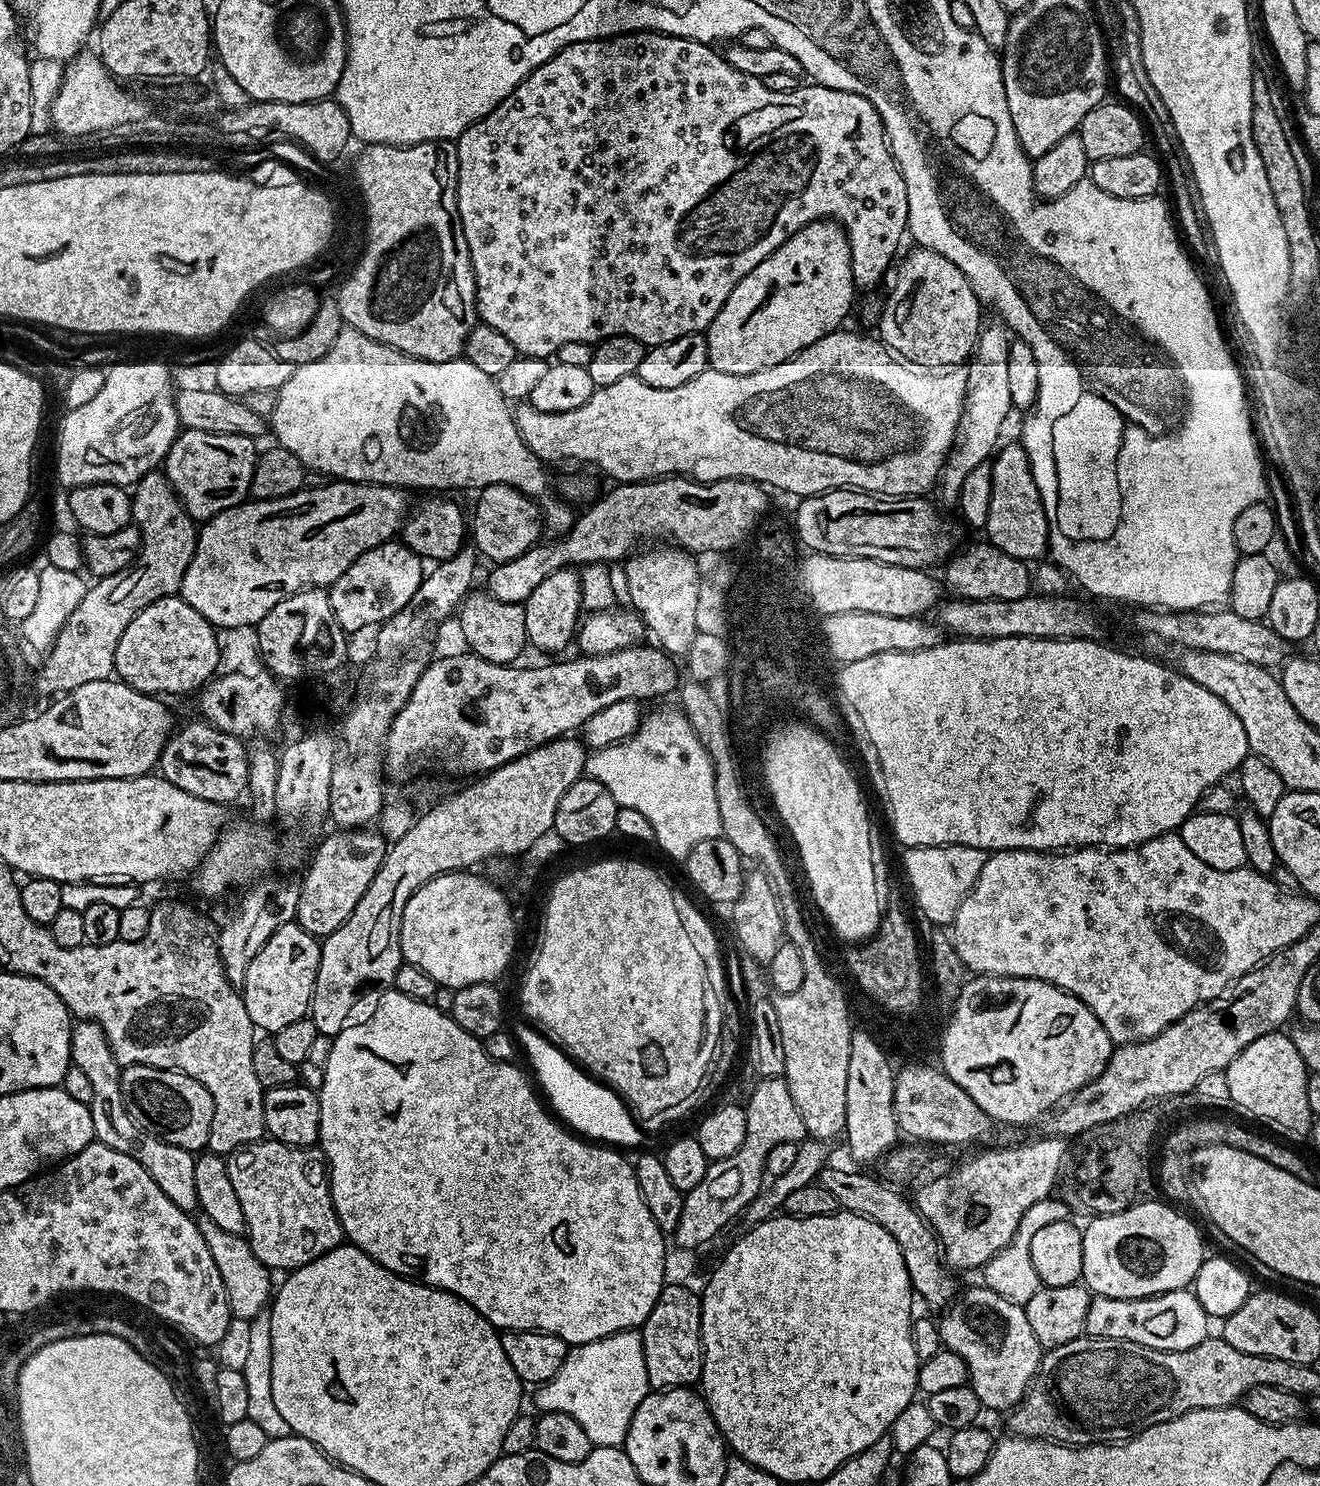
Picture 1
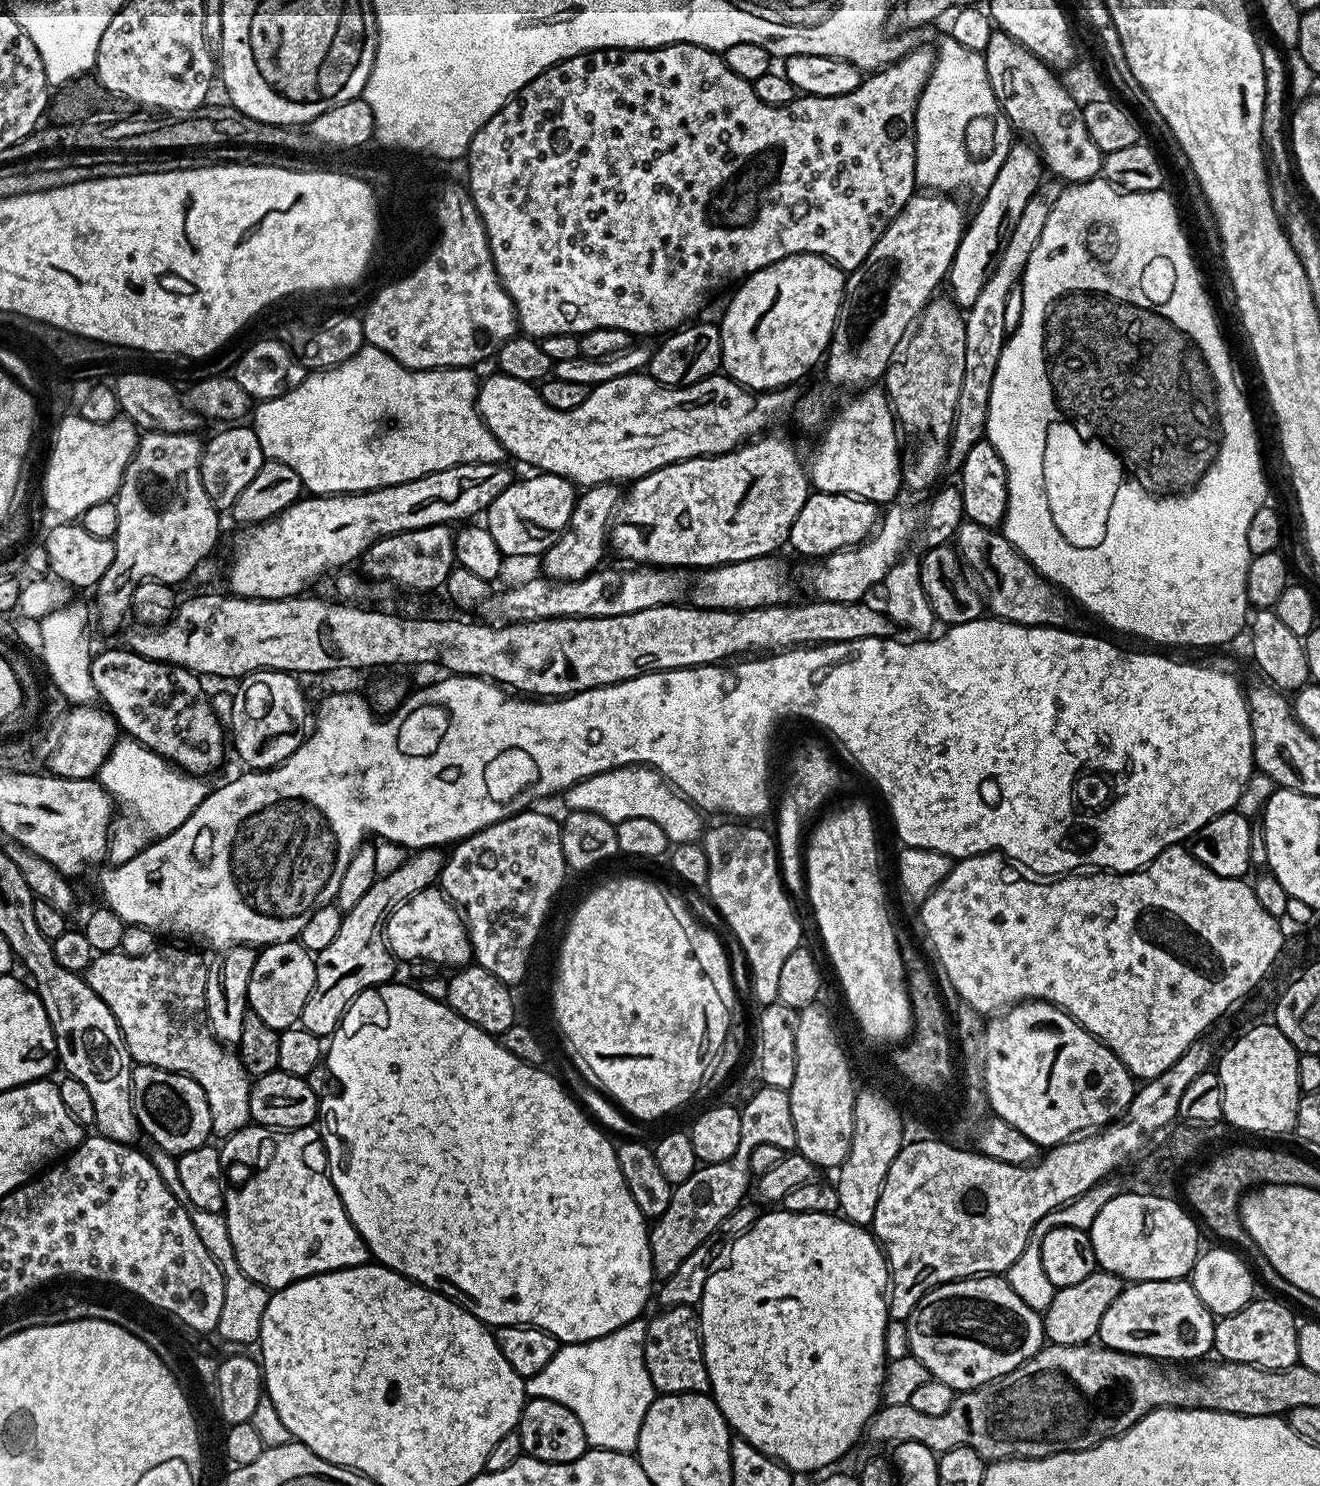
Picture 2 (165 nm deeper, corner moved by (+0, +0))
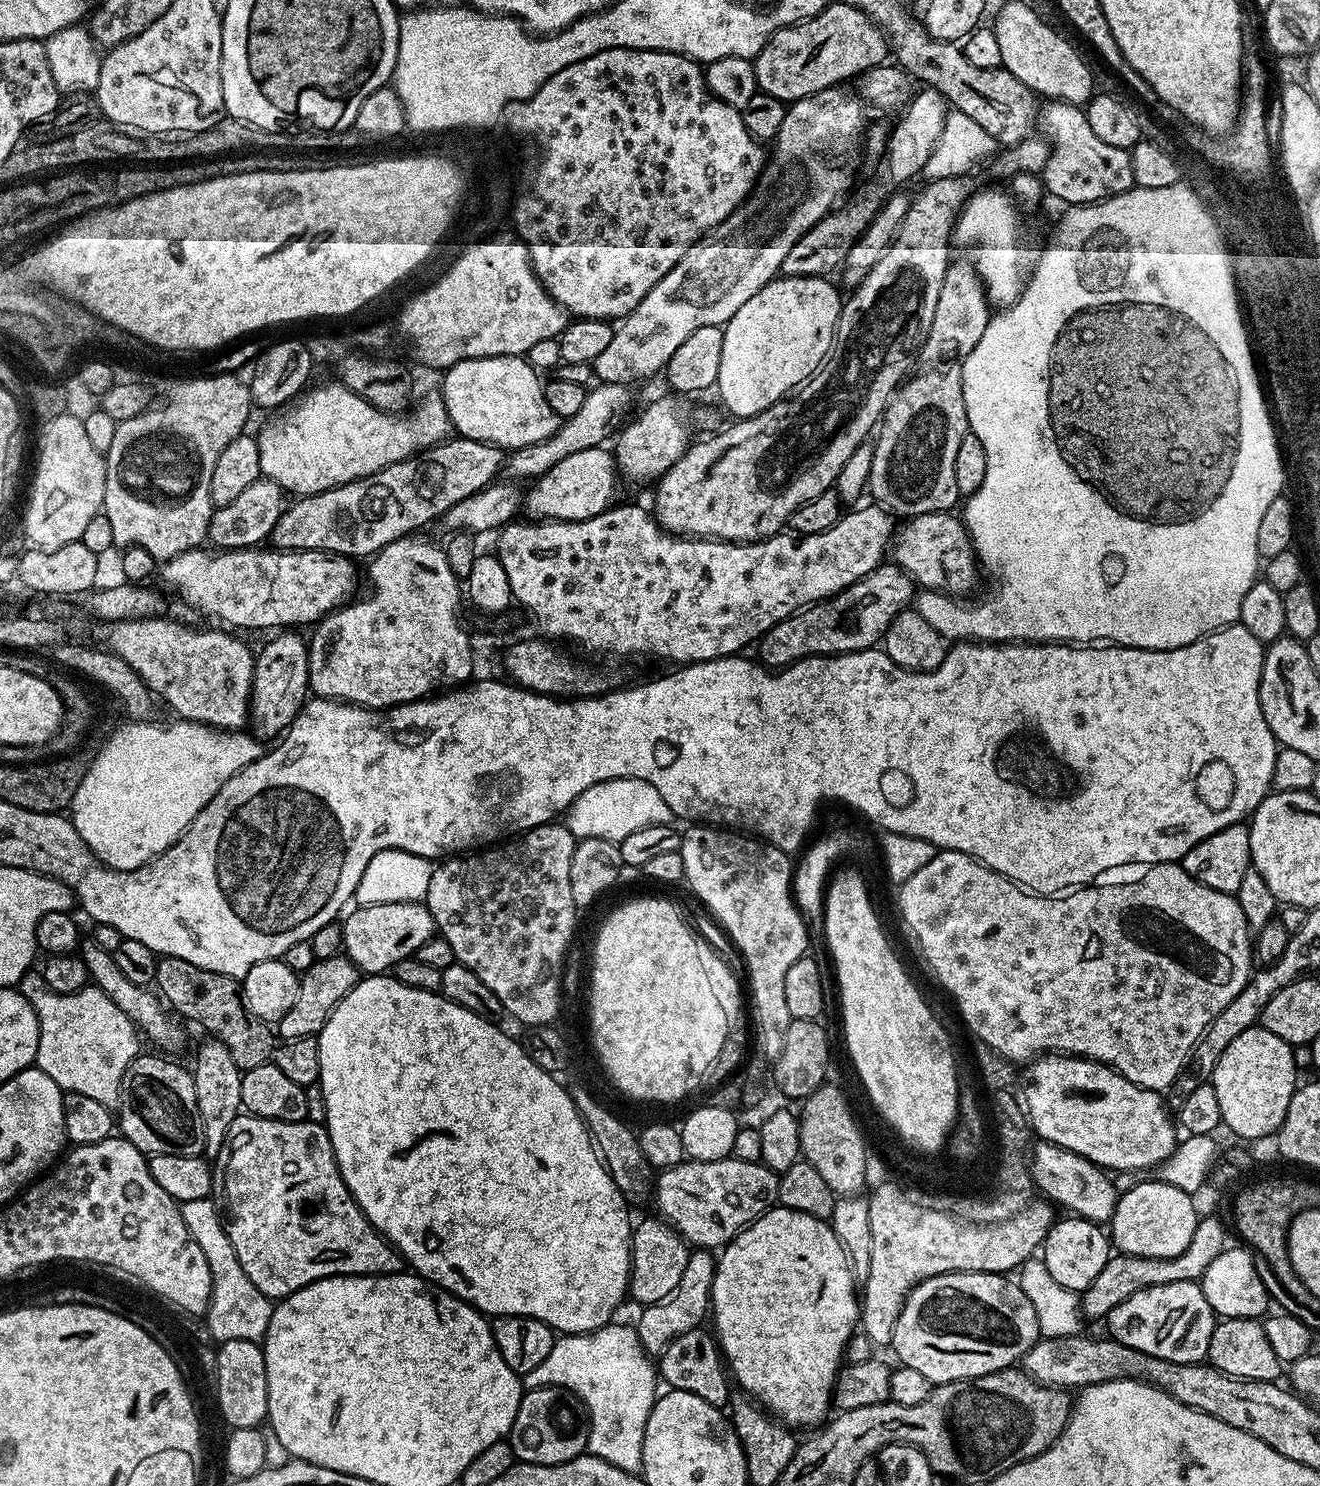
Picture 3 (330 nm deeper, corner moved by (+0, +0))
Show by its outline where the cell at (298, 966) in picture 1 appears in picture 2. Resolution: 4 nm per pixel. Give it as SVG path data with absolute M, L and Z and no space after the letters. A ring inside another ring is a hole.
M299 939L270 944L259 949L254 970L250 974L248 987L248 1006L258 1014L266 1026L277 1030L291 1028L299 1021L302 1006L314 990L316 977L316 958L302 946Z

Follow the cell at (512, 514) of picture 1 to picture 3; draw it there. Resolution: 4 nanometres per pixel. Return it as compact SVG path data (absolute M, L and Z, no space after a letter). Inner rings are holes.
M601 446L590 450L578 450L570 458L562 458L558 466L546 470L544 476L523 493L522 512L525 517L537 520L585 520L607 512L613 503L612 495L616 492L618 469L616 458L607 447Z

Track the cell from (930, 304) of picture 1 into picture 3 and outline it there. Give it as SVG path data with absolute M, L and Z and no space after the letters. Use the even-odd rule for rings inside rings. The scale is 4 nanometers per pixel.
M945 362L920 371L924 372L918 373L917 376L909 375L897 388L895 396L888 401L878 425L868 475L867 491L870 496L872 492L871 499L881 508L887 508L900 518L911 518L931 512L947 512L955 509L956 500L961 499L958 481L954 479L954 462L958 459L958 446L962 446L962 438L970 429L966 402L962 394L960 364Z

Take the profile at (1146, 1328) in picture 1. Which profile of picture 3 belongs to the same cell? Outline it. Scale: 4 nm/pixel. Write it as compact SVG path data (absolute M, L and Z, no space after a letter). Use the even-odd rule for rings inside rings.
M1190 1280L1138 1290L1126 1302L1118 1302L1106 1318L1111 1339L1122 1346L1179 1364L1198 1364L1207 1357L1217 1323L1218 1317L1210 1302L1206 1302L1206 1294L1199 1283Z

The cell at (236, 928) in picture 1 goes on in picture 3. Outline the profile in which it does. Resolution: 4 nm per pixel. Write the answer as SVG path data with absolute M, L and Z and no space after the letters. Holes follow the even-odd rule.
M205 1039L205 1044L196 1052L196 1068L191 1069L194 1078L194 1094L198 1098L198 1114L204 1127L204 1142L207 1151L216 1152L225 1147L230 1126L242 1112L242 1080L244 1072L230 1058L230 1050L220 1040Z

